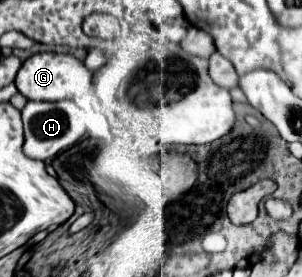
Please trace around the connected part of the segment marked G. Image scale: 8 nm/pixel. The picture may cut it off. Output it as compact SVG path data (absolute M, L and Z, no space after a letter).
M36 53L30 59L26 59L16 75L16 87L18 91L32 101L62 101L72 99L72 95L80 95L90 87L92 73L74 59L72 55L58 55L58 53Z

